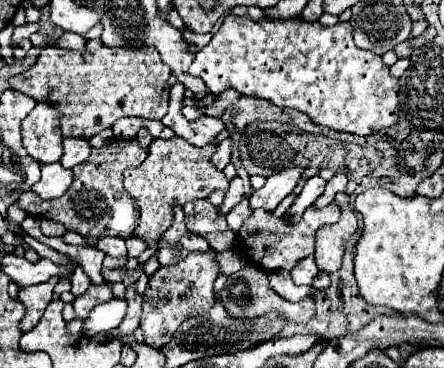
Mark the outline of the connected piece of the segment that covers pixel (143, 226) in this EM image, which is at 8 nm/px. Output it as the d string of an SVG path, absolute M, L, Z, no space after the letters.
M177 136L171 140L153 140L145 162L137 168L127 168L123 172L123 186L131 194L131 198L137 202L139 212L141 212L141 220L139 220L135 234L141 236L143 240L149 240L149 248L146 248L138 258L140 265L145 264L155 254L157 236L161 236L161 232L165 232L165 228L169 228L169 224L171 224L171 216L173 216L171 206L173 204L183 206L185 202L209 198L209 194L215 190L229 188L225 174L221 170L213 168L213 164L211 164L213 150L215 150L213 144L197 148Z

